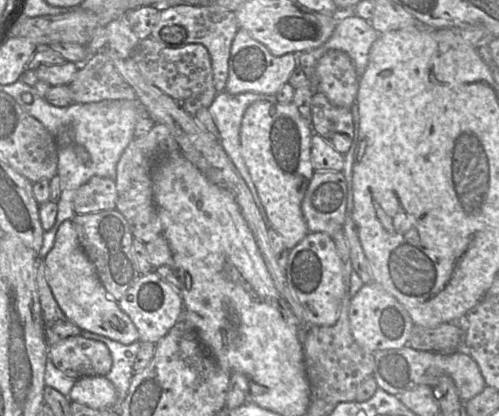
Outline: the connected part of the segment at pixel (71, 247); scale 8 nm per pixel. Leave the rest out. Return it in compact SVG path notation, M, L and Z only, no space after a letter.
M70 222L59 224L52 249L43 258L45 278L64 315L83 331L90 331L123 344L139 342L139 332L132 320L109 296L94 266L86 259Z

